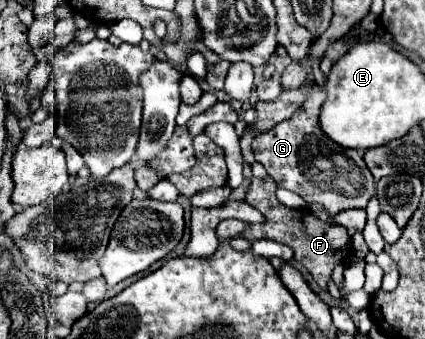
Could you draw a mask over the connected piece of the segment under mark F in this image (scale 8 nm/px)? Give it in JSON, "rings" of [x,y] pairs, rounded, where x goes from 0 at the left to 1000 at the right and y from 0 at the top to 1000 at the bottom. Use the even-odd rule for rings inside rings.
{"rings":[[[633,516],[619,522],[619,528],[595,528],[586,540],[576,593],[605,614],[621,640],[633,640],[633,646],[624,646],[619,658],[591,658],[567,693],[576,705],[586,705],[586,711],[633,699],[633,705],[647,705],[656,717],[680,723],[694,740],[694,770],[708,776],[736,811],[736,823],[746,829],[746,841],[760,858],[769,858],[769,835],[774,835],[774,823],[784,811],[788,782],[816,776],[816,764],[826,764],[826,693],[816,687],[812,670],[760,658],[727,617],[680,617],[680,611],[668,611],[652,587],[647,563],[652,563],[652,546]]]}

